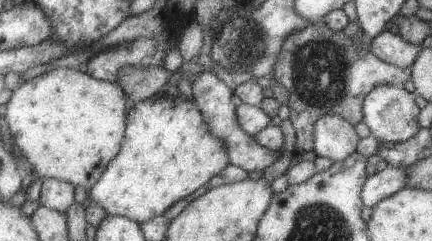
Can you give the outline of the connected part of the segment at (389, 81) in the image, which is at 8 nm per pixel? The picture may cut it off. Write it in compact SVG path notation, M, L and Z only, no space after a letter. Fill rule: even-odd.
M323 20L309 22L309 24L296 33L285 37L281 50L278 52L277 62L271 77L278 81L289 92L286 106L289 110L288 119L292 122L296 141L294 153L312 150L312 124L321 115L335 113L342 116L353 126L362 120L361 105L363 97L376 86L393 85L401 87L410 78L410 67L398 67L379 60L370 50L369 40L361 36L357 41L352 41L341 31L332 31L327 28ZM365 44L365 52L357 52L357 47Z

